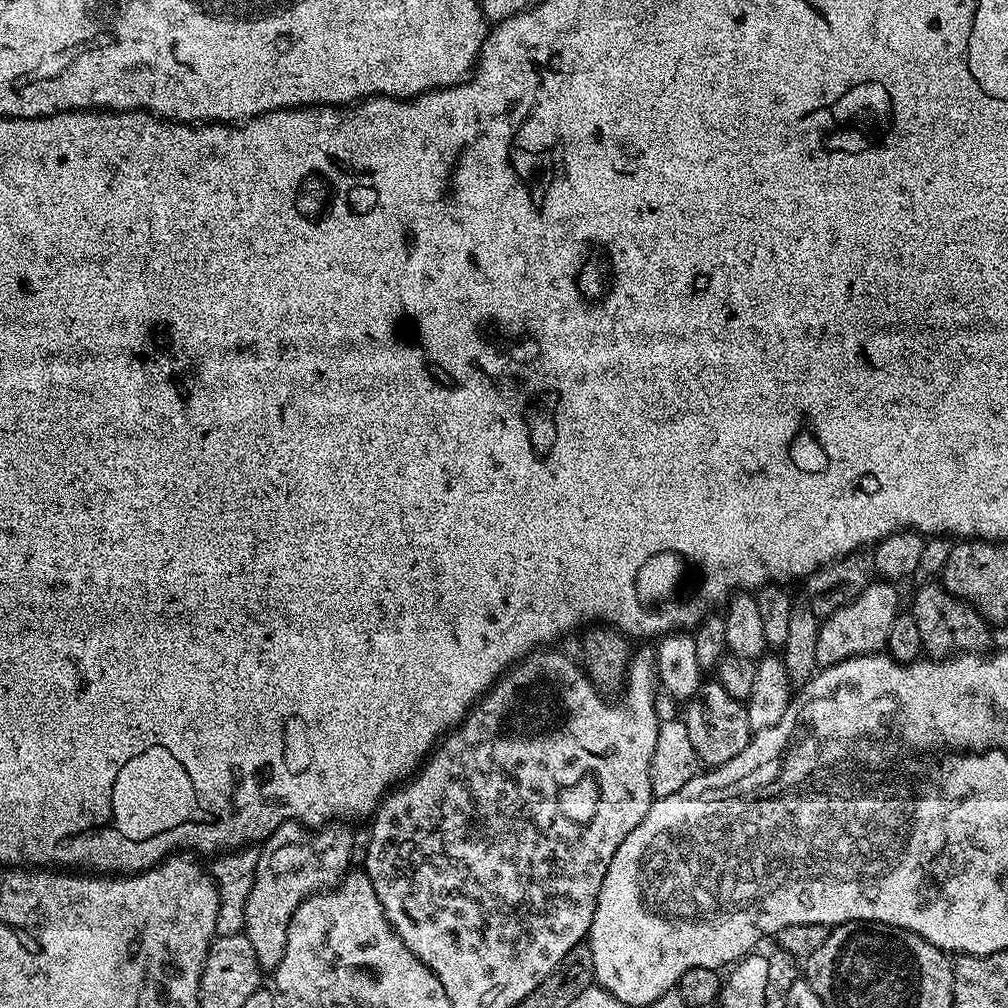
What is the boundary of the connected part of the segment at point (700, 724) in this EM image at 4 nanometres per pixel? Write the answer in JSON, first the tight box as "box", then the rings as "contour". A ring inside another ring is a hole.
{"box":[682,683,754,766],"contour":[[[701,683],[699,690],[687,701],[685,708],[688,709],[682,713],[686,734],[690,734],[690,742],[694,745],[694,754],[698,754],[704,766],[725,764],[730,762],[730,758],[738,758],[754,735],[748,721],[747,707],[741,701],[730,698],[721,684],[711,683]]]}

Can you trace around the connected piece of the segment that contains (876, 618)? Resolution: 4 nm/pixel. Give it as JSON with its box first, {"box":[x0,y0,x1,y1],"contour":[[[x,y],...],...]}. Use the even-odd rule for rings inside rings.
{"box":[817,579,902,666],"contour":[[[877,579],[870,583],[846,606],[834,610],[829,616],[823,617],[820,633],[818,634],[818,658],[817,665],[827,666],[848,660],[852,656],[866,656],[876,654],[887,645],[890,638],[890,626],[894,626],[894,618],[902,610],[900,596],[896,593],[897,585],[887,580]]]}

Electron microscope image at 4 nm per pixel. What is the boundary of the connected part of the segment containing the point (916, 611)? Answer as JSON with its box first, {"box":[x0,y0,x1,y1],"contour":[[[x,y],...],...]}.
{"box":[910,582,993,658],"contour":[[[924,582],[919,586],[921,588],[912,600],[910,611],[918,622],[918,631],[922,633],[925,653],[936,658],[948,658],[953,654],[967,653],[969,650],[988,650],[993,647],[993,629],[973,605],[947,592],[943,583]]]}

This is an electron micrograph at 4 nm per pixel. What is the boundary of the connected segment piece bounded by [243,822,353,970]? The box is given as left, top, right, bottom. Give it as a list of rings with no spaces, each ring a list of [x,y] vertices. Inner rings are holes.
[[[289,822],[278,826],[267,840],[263,841],[258,852],[258,870],[254,874],[254,886],[250,890],[250,898],[246,902],[246,922],[244,935],[250,938],[250,946],[254,946],[254,954],[258,954],[261,969],[274,970],[282,962],[282,950],[286,950],[286,932],[290,926],[290,918],[294,910],[307,896],[321,890],[335,888],[349,871],[350,848],[352,846],[353,829],[344,822],[333,822],[318,828],[306,828],[303,824]]]

